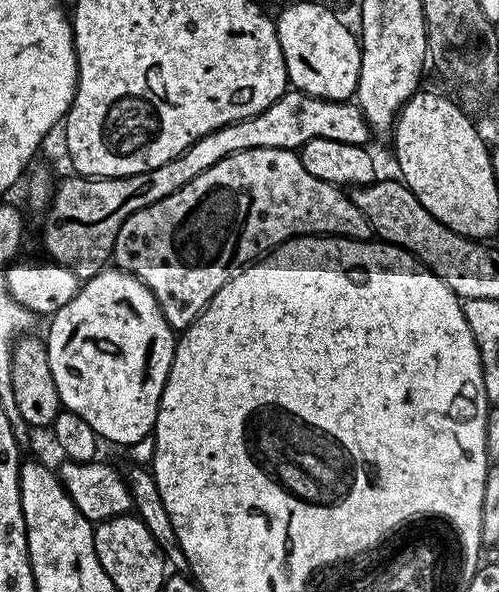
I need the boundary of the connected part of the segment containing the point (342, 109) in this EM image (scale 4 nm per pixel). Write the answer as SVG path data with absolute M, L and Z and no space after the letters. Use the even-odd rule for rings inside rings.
M295 88L289 89L258 117L247 118L245 122L233 122L231 126L224 126L214 134L207 134L205 138L198 139L186 153L179 154L173 162L167 162L157 170L152 169L146 174L148 206L153 206L158 200L178 192L183 186L190 184L194 176L206 172L221 158L243 154L246 150L299 151L307 142L319 138L350 146L369 145L370 127L359 105L348 100L329 100L308 94L299 94Z

